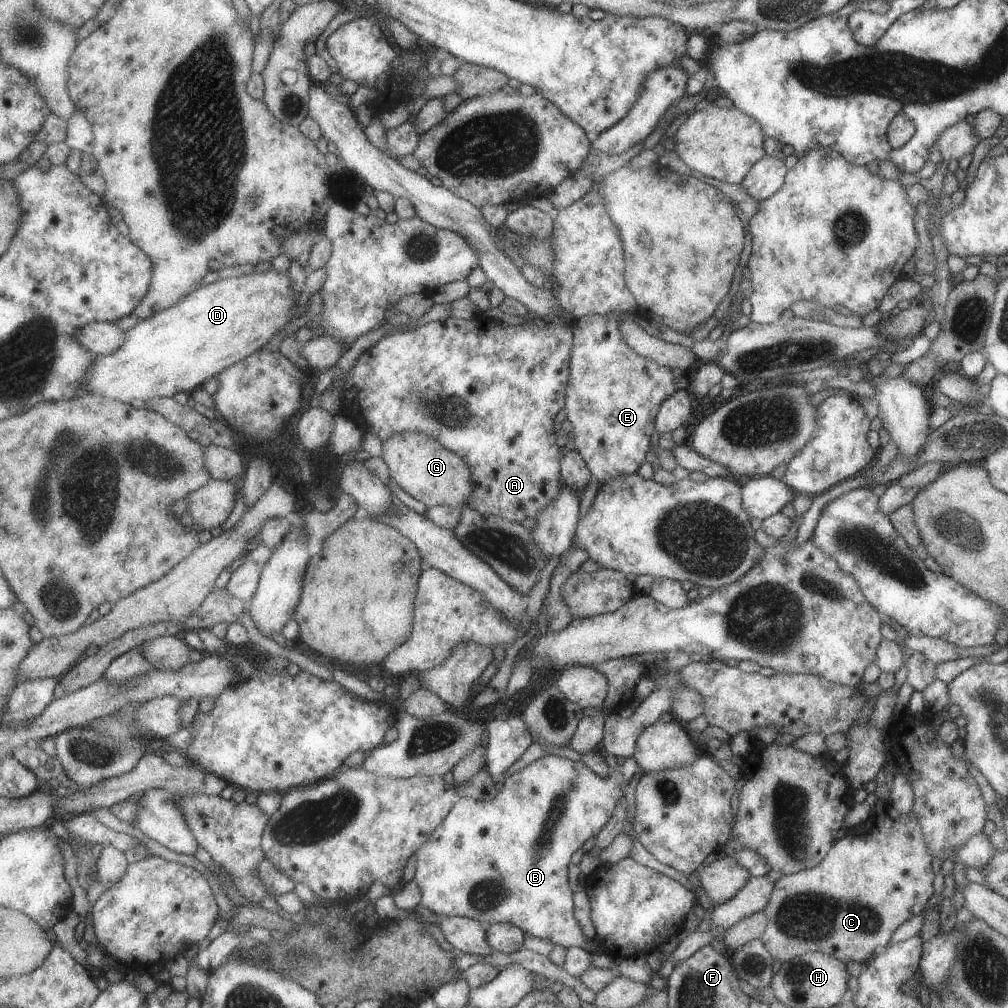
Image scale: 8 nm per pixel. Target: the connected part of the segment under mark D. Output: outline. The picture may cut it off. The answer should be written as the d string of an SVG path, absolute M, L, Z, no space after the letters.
M273 268L268 272L256 271L252 275L205 284L184 298L184 302L152 318L143 319L136 328L127 330L126 344L116 354L98 355L96 366L92 366L92 374L88 378L88 386L92 386L92 393L125 403L134 400L148 403L154 398L173 397L180 392L191 394L227 368L266 349L275 338L284 334L284 330L288 330L288 326L302 316L306 294L298 294L292 286L289 270L277 271Z

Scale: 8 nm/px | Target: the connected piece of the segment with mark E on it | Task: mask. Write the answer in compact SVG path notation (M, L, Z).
M588 315L576 321L574 325L576 344L572 354L572 378L568 388L567 412L573 423L575 441L573 447L584 456L591 475L598 480L599 488L610 482L612 478L623 477L624 474L636 474L646 462L646 454L650 451L650 436L655 429L655 420L664 400L678 392L672 369L660 366L650 358L638 354L622 338L619 322L606 315Z

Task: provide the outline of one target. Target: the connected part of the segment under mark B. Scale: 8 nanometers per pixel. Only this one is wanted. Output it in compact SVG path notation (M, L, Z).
M546 755L532 764L526 766L512 776L507 778L506 786L500 791L498 798L491 801L476 800L472 797L461 797L456 803L452 814L448 816L448 820L435 832L435 836L423 846L417 853L417 872L416 882L423 893L422 903L426 908L442 916L468 917L472 920L476 919L483 922L487 927L496 923L510 923L520 926L522 930L527 931L535 937L552 940L556 944L565 947L582 947L588 952L595 953L591 948L590 940L584 935L584 928L576 918L576 902L574 902L574 888L570 884L570 866L572 866L572 856L584 848L584 842L598 836L600 830L615 814L615 808L624 797L622 792L626 783L638 770L639 763L636 762L634 756L627 758L624 764L620 764L611 771L608 778L600 778L598 774L586 766L584 761L574 761L559 755Z

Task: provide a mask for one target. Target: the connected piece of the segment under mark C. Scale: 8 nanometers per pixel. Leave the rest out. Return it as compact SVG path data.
M889 799L877 800L866 821L853 827L842 839L835 840L818 866L783 875L775 882L769 903L762 910L768 924L759 939L773 958L781 963L804 953L820 951L845 963L866 964L875 956L874 950L878 946L889 944L900 925L928 906L928 900L935 894L933 880L936 866L918 826L916 812L903 815L896 812Z

